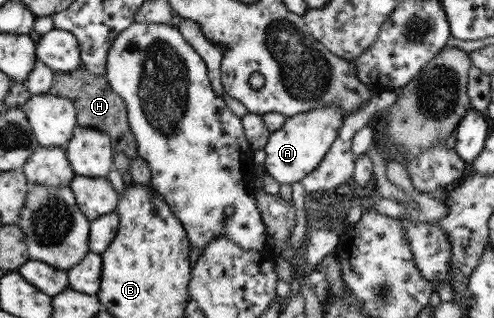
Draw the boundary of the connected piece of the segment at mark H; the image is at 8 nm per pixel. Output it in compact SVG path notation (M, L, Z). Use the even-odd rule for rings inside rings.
M85 64L83 68L77 68L73 72L54 71L52 92L74 101L77 107L78 125L107 132L111 135L111 142L116 151L124 152L130 159L137 157L137 143L130 128L129 110L125 101L110 87L109 81L104 76L95 77L89 68L85 68Z

